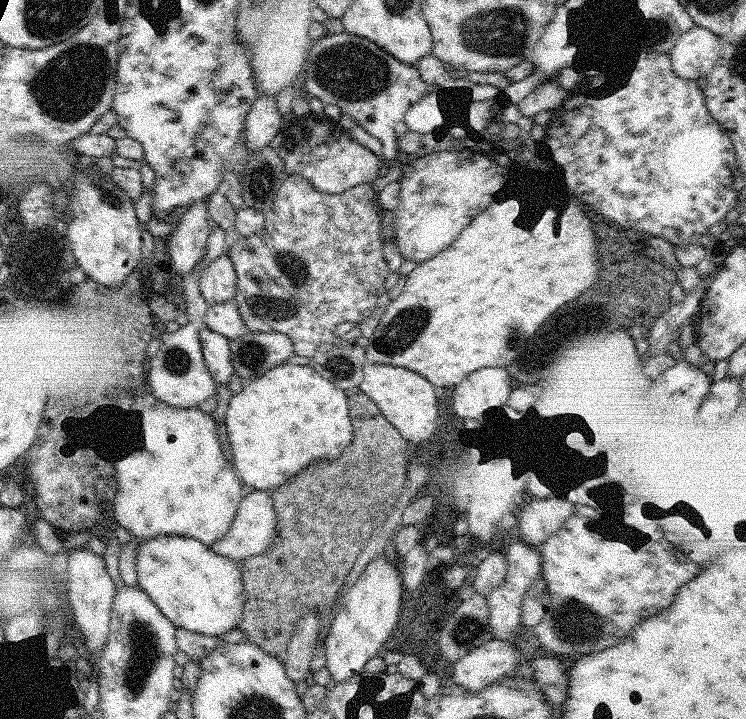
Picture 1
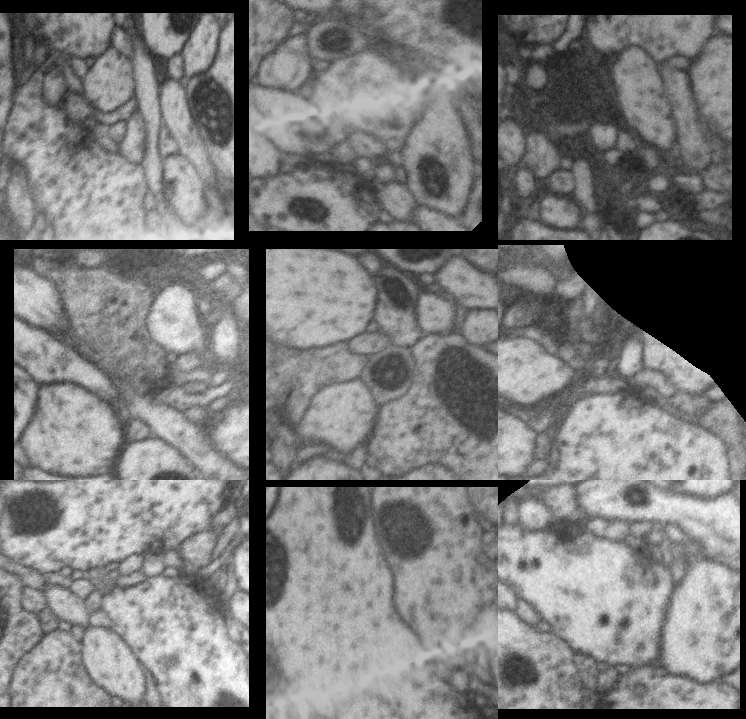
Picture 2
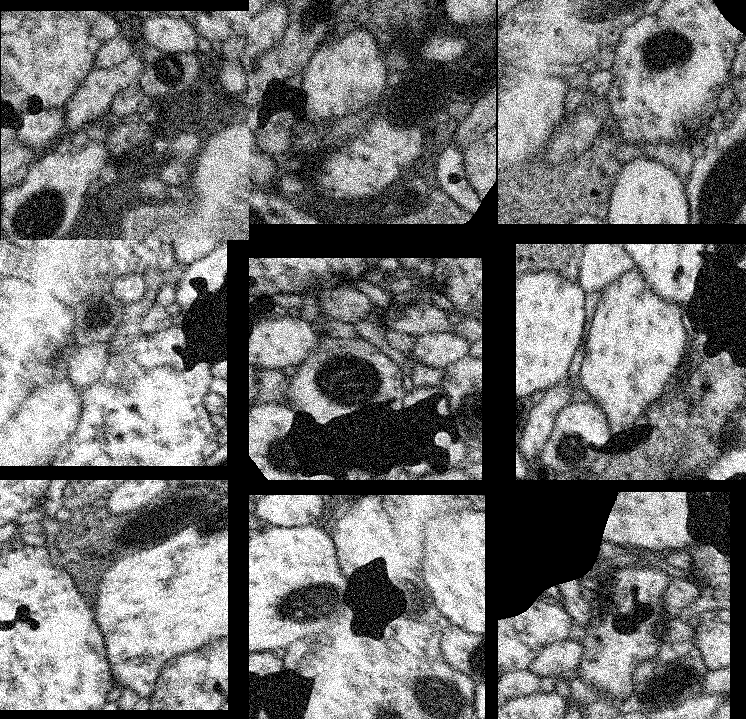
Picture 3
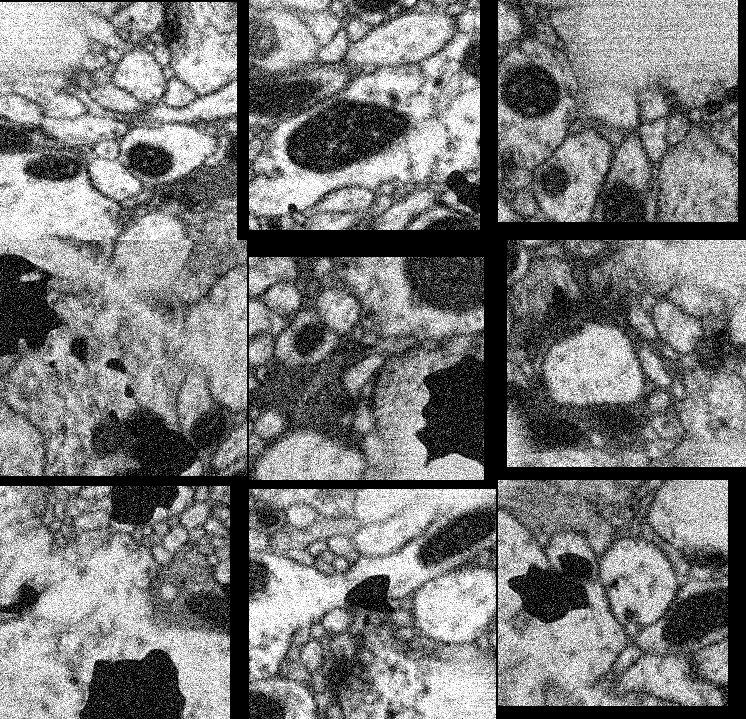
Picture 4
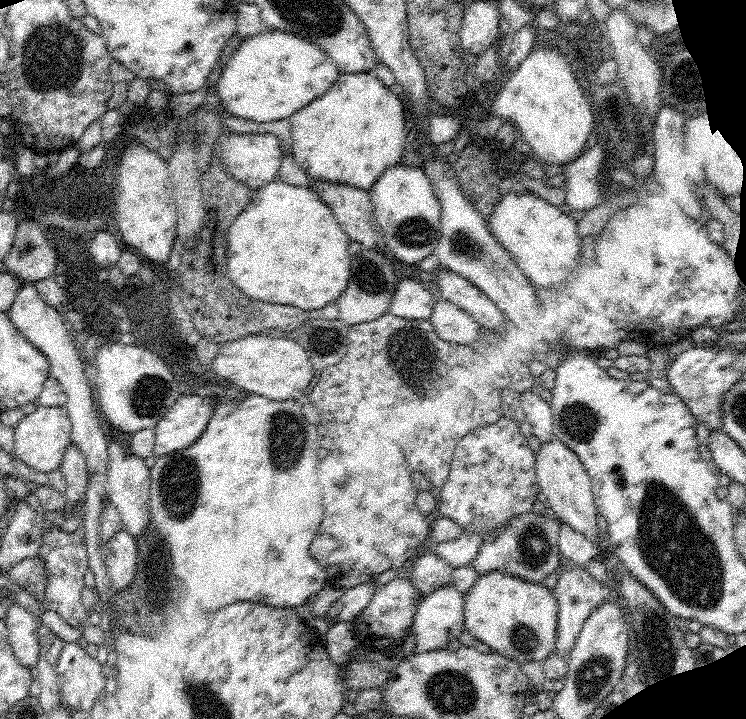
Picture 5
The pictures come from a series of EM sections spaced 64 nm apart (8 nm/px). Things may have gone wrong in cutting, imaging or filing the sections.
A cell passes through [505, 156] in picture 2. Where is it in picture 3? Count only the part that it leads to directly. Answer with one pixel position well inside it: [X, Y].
[170, 34]

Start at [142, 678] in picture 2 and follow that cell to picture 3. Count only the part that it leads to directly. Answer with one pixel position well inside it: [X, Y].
[49, 418]

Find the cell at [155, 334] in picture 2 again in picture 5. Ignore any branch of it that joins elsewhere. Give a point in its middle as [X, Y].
[480, 29]

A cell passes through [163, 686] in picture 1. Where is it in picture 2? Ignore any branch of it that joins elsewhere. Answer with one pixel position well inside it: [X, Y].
[725, 527]

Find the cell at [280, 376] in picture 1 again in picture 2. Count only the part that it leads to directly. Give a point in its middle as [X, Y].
[309, 296]

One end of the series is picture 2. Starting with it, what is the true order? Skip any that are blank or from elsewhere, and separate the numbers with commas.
2, 5, 4, 3, 1

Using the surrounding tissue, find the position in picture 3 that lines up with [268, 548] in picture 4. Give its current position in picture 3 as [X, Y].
[124, 345]

